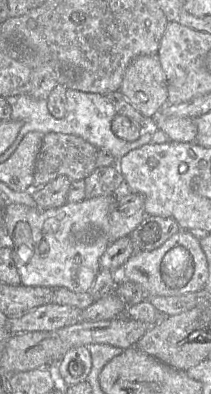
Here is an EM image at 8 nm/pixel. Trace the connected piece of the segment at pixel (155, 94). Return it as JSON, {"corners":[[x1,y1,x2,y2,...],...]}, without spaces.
{"corners":[[157,54,135,57,124,72,120,92,147,119,154,119,160,110,168,104,167,78]]}

